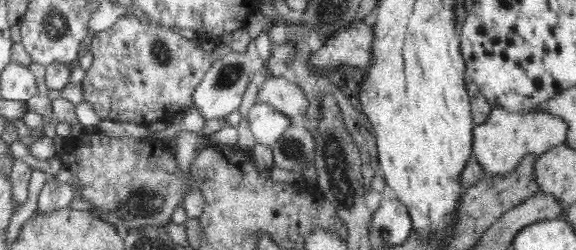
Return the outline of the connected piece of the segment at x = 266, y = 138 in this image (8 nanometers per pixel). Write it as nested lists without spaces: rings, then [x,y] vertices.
[[[259,100],[249,110],[249,126],[255,135],[255,140],[268,147],[271,147],[284,133],[287,125],[291,122],[273,106],[259,102]]]

